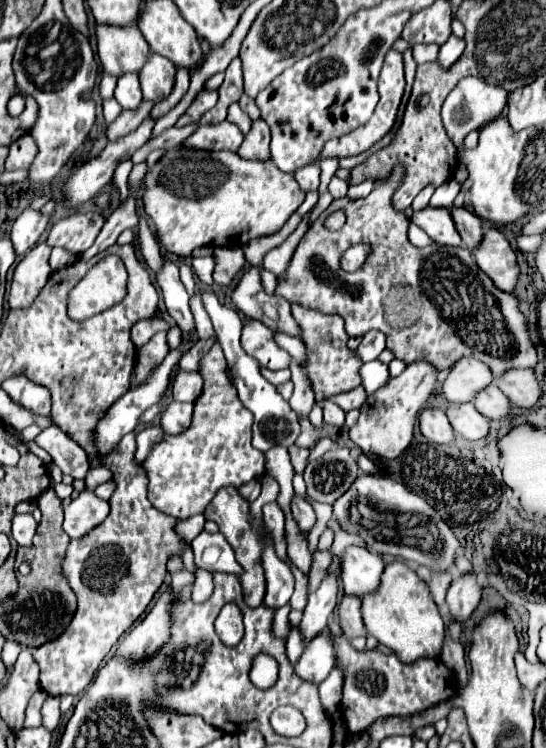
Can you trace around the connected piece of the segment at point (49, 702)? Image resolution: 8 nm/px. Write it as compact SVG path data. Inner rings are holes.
M48 697L42 707L42 725L54 729L60 721L60 697Z

